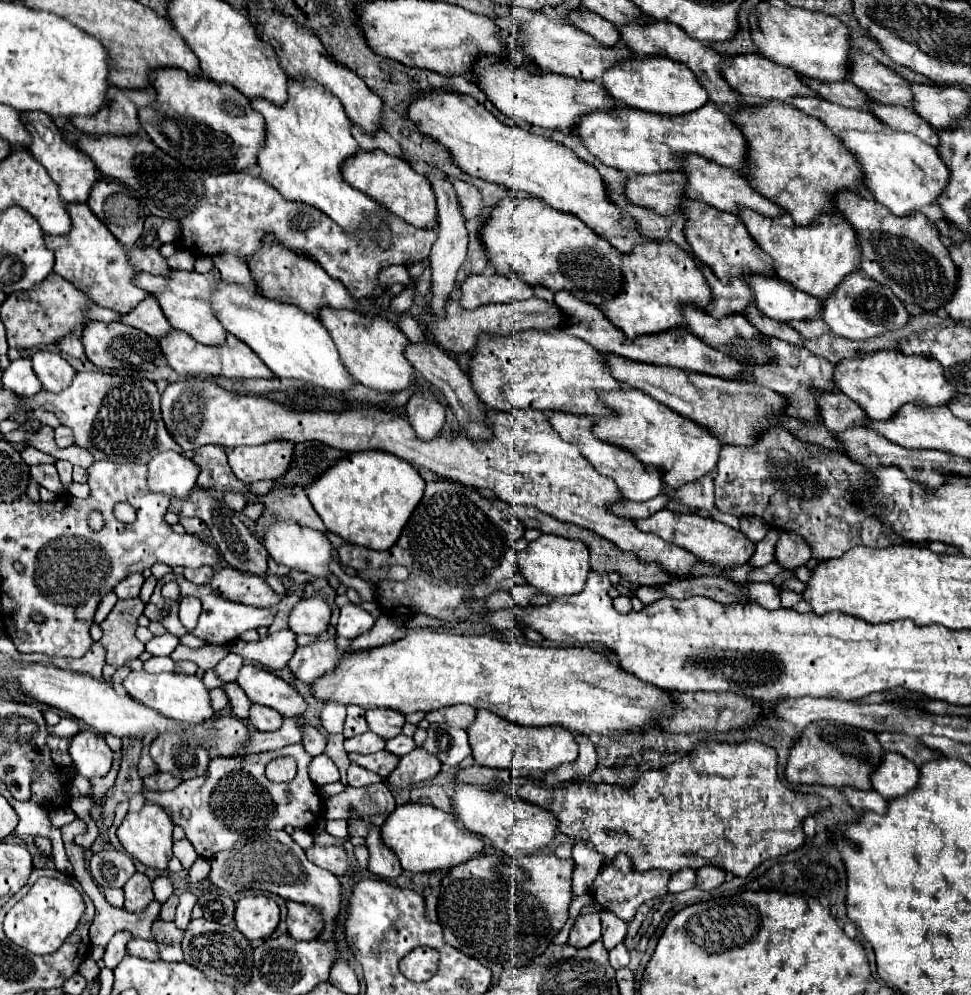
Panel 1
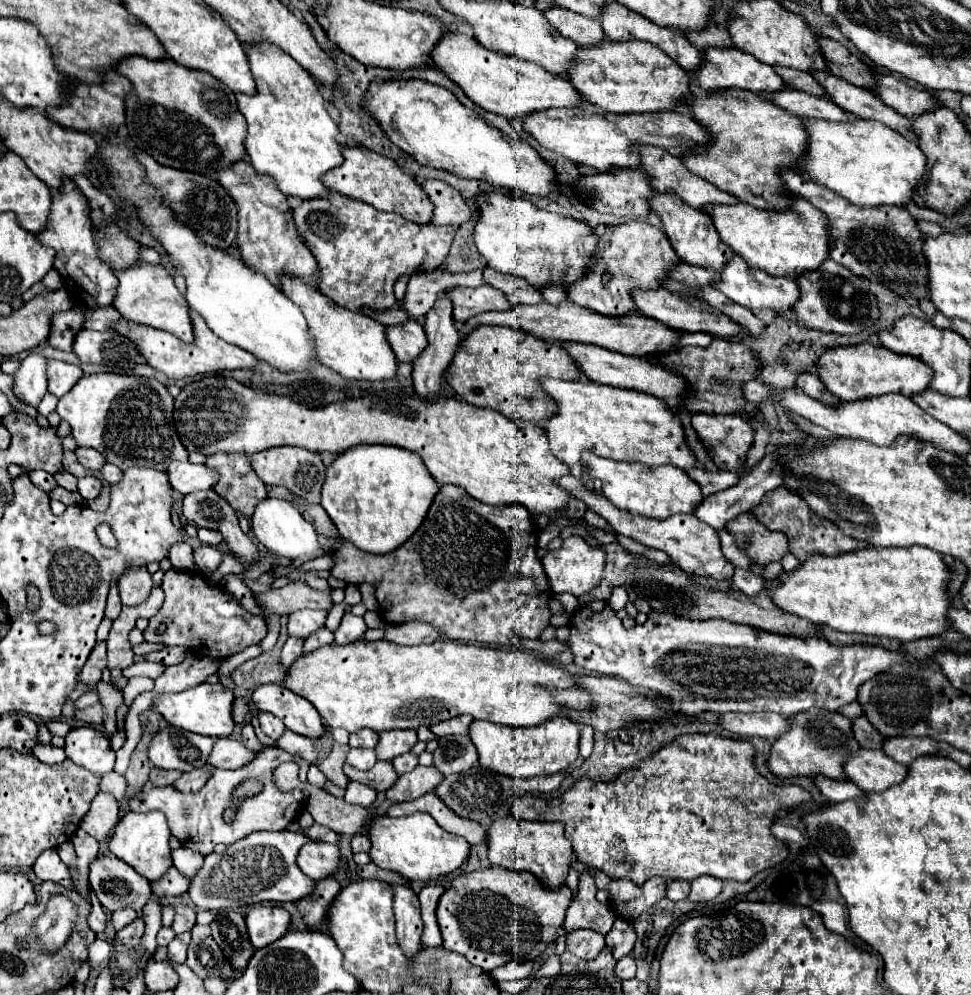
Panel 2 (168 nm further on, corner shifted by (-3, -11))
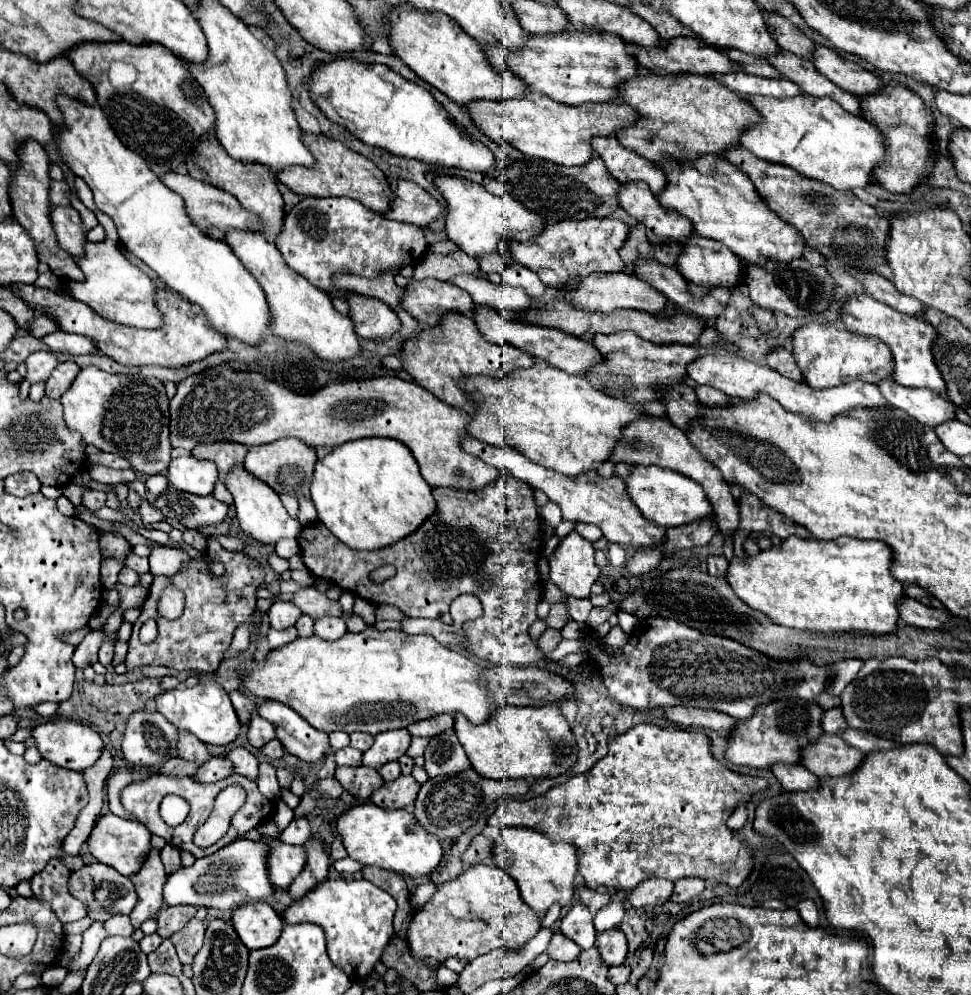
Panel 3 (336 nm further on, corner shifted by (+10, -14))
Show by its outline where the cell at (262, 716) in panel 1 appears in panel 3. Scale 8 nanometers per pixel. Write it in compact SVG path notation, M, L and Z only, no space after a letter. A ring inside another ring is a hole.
M252 714L250 728L248 728L248 742L256 748L262 748L264 744L268 744L274 738L276 738L274 726L270 722L266 722L264 718L260 718L258 714Z

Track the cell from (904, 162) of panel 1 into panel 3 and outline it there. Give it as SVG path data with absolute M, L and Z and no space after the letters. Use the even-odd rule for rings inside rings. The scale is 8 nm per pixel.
M800 94L800 98L750 98L750 102L760 112L762 122L756 128L746 130L746 134L740 138L740 144L758 158L788 166L804 178L824 182L840 192L852 192L854 188L876 184L874 170L884 162L886 142L882 132L868 120L848 114L838 102L830 98L810 98L806 94Z

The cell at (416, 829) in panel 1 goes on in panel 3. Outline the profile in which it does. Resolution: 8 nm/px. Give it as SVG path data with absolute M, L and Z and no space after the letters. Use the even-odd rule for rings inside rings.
M372 802L354 806L338 818L338 832L348 856L362 866L378 866L402 876L420 878L436 870L442 860L442 846L434 834L428 834L408 810L384 810Z

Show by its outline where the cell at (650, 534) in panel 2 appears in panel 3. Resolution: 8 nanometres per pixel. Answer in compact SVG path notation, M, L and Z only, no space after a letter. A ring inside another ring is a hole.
M466 438L464 450L468 450L470 454L476 454L484 462L500 468L502 474L512 476L520 482L526 482L536 490L542 490L552 502L556 502L560 506L564 520L596 524L608 542L614 542L620 546L626 544L632 548L652 548L652 546L660 546L666 542L666 530L662 526L652 526L652 522L648 522L640 514L640 510L636 510L636 506L632 506L632 502L628 502L628 498L624 498L624 484L622 484L622 478L618 478L618 476L612 476L606 480L606 478L598 476L598 472L594 472L594 470L582 472L578 476L556 474L554 470L544 470L544 466L536 466L536 462L524 458L524 454L512 450L510 446L498 448L498 446L484 444L476 438Z

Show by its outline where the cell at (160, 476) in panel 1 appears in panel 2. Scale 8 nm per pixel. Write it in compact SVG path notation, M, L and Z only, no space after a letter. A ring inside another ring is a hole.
M171 461L167 475L171 487L181 495L211 489L213 483L217 483L217 471L207 465L195 465L191 461Z

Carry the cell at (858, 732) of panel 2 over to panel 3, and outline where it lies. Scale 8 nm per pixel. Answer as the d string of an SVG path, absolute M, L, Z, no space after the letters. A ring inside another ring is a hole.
M832 708L832 710L824 712L824 732L838 734L844 730L848 730L848 722L842 714L842 708Z

